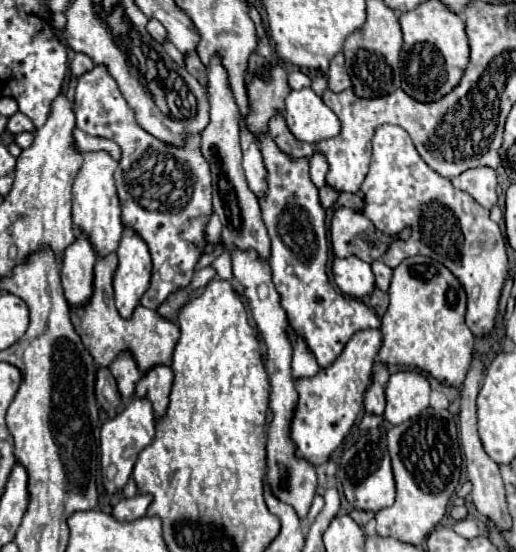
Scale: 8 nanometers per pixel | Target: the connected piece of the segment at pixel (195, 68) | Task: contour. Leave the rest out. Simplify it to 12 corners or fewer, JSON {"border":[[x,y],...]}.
{"border":[[196,51],[184,53],[184,67],[206,87],[206,67]]}

